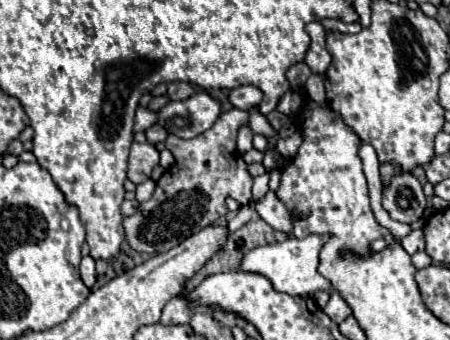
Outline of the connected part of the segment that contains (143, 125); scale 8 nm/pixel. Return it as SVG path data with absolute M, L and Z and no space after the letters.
M137 108L137 114L135 114L135 126L133 126L133 132L145 132L149 126L155 124L155 112L147 110L147 108Z

